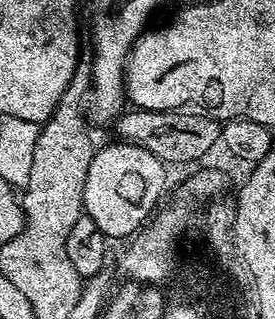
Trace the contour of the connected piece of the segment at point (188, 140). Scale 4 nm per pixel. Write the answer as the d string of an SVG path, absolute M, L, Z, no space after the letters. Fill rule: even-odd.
M133 108L131 111L121 113L114 122L114 130L116 129L117 133L115 136L119 140L129 141L131 145L138 147L146 147L146 151L150 151L168 167L188 165L191 161L206 156L215 145L221 144L221 128L221 122L217 118L200 111L152 113L148 109Z

